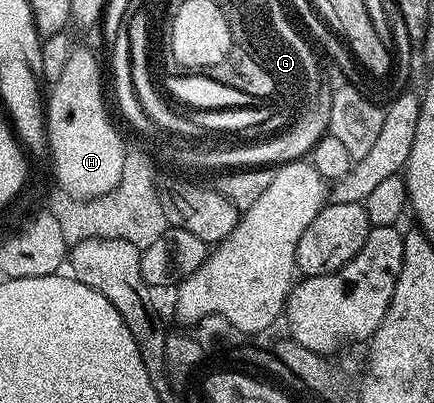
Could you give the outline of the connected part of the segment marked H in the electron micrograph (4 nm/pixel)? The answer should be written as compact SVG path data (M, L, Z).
M74 48L67 56L67 65L63 68L59 80L51 84L53 90L47 94L47 109L44 121L47 123L47 146L53 149L51 161L59 172L59 186L66 195L79 198L97 198L115 189L123 176L127 146L119 131L109 119L109 110L105 107L105 94L101 91L101 62L89 50Z

